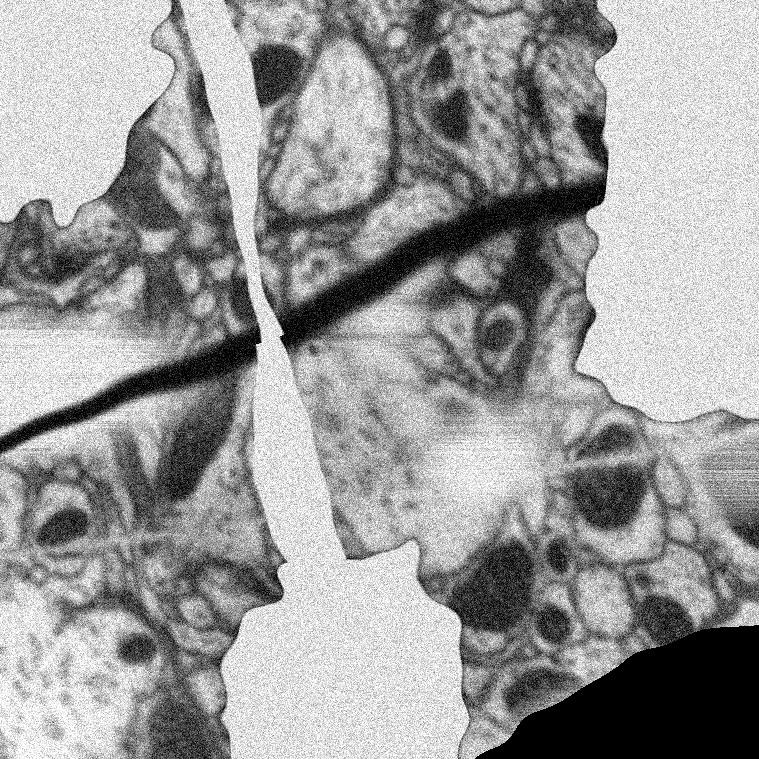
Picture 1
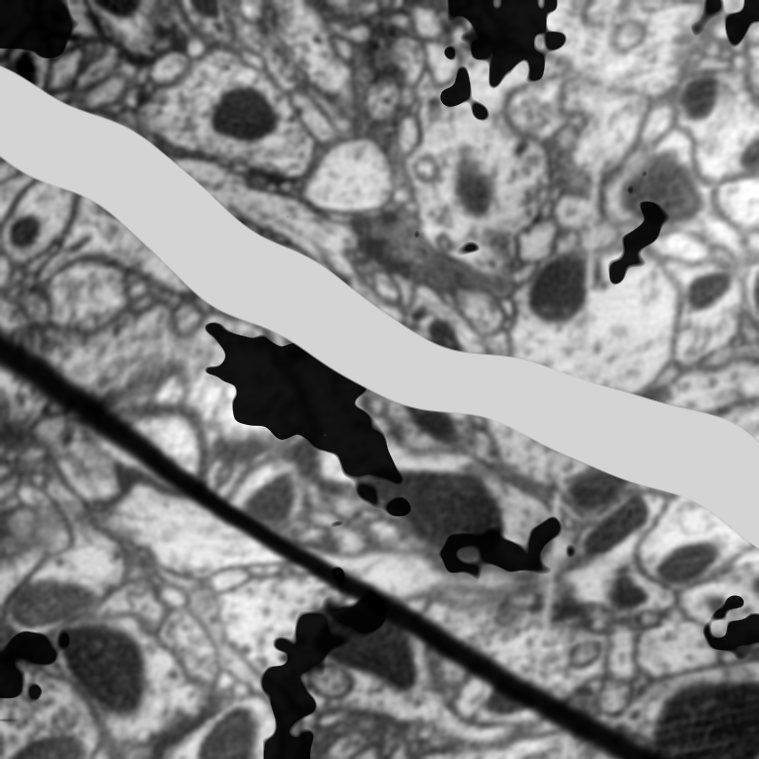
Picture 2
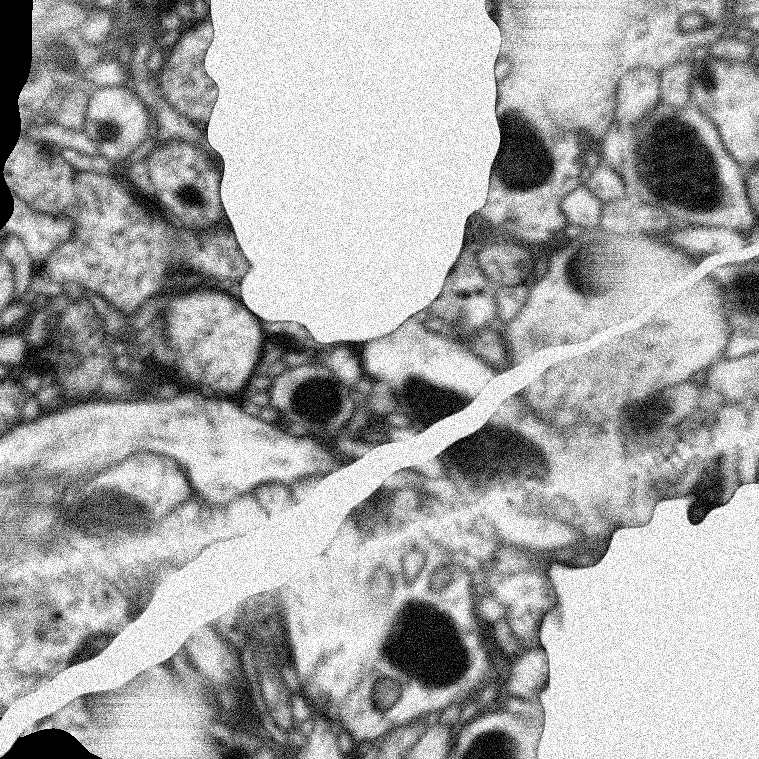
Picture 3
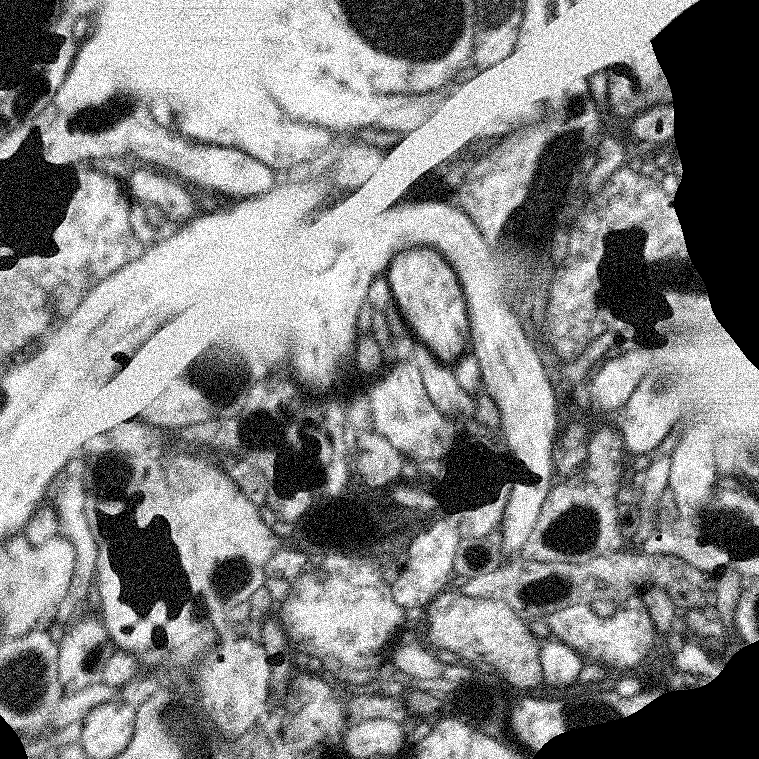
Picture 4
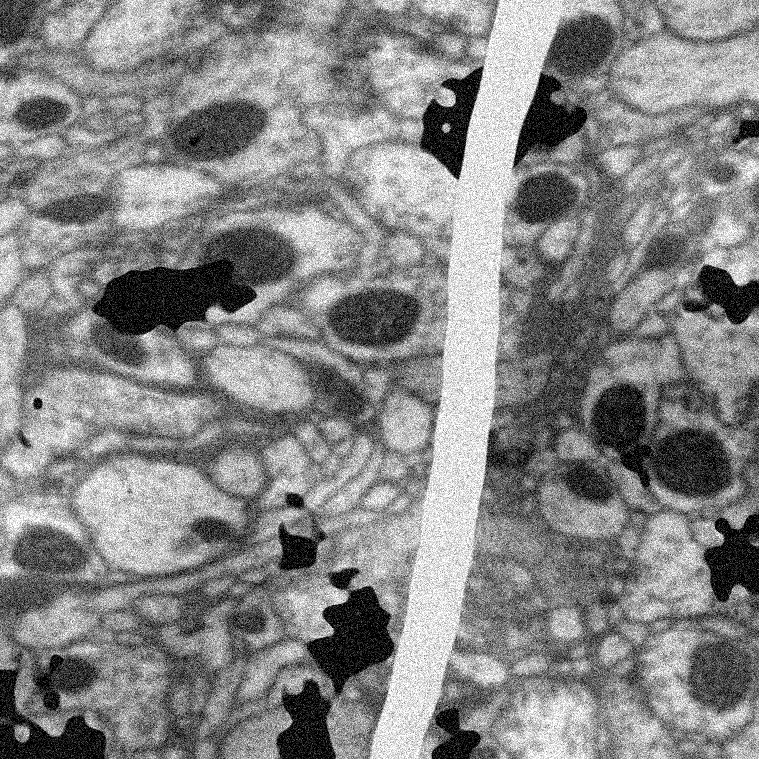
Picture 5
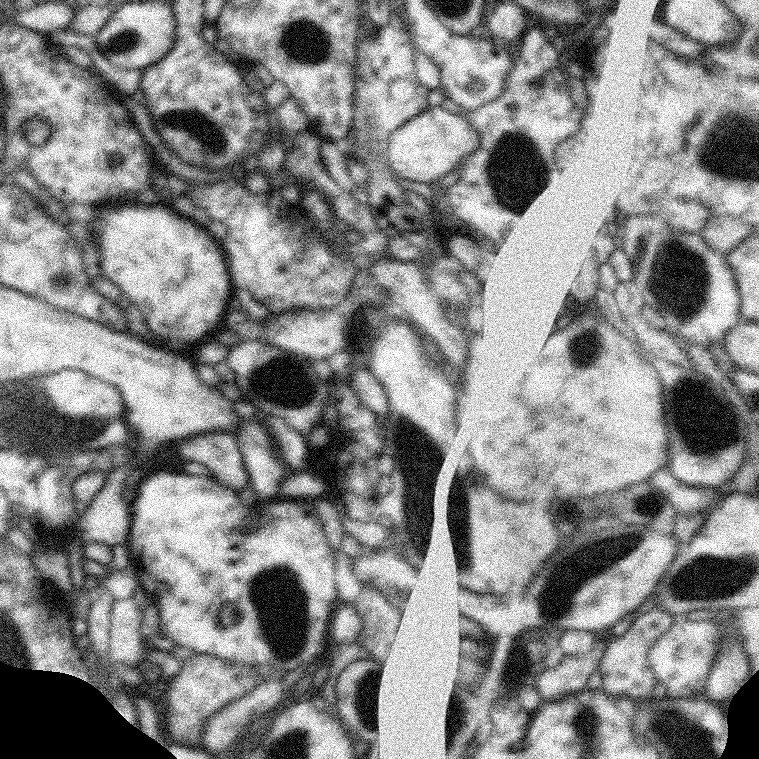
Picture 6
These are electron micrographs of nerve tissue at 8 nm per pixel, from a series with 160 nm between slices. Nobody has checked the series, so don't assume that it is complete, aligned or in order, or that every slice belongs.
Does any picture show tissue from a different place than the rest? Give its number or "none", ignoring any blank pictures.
5

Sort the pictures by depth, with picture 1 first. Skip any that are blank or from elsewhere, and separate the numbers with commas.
1, 6, 3, 2, 4

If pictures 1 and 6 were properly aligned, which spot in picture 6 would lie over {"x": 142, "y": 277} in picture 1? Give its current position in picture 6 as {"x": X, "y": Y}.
{"x": 161, "y": 473}

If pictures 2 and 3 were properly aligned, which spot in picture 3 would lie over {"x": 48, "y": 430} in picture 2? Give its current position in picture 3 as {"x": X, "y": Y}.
{"x": 125, "y": 332}

